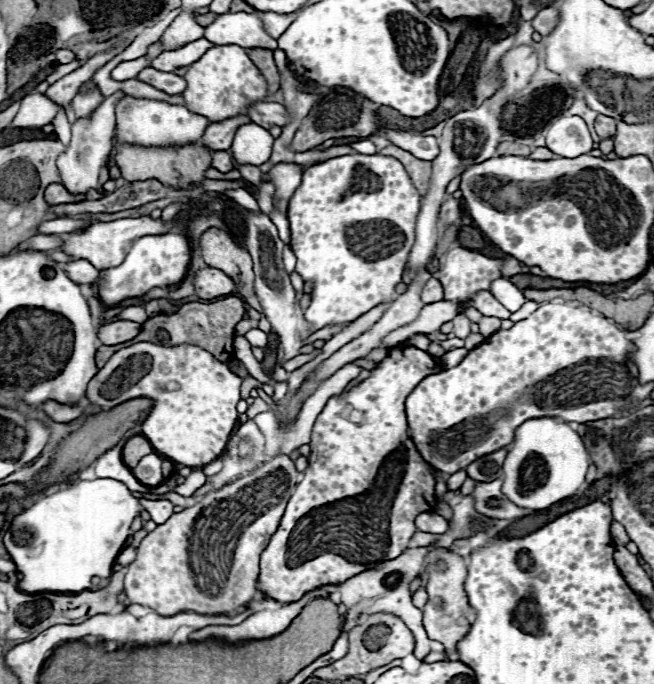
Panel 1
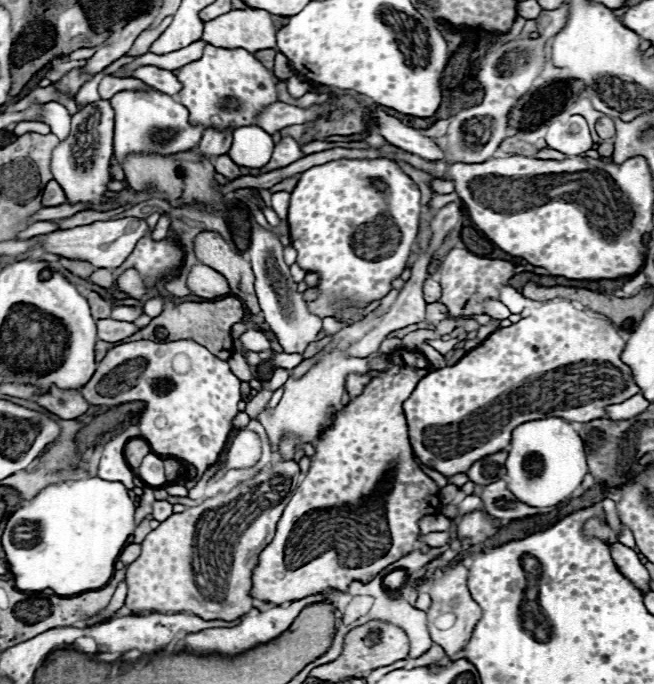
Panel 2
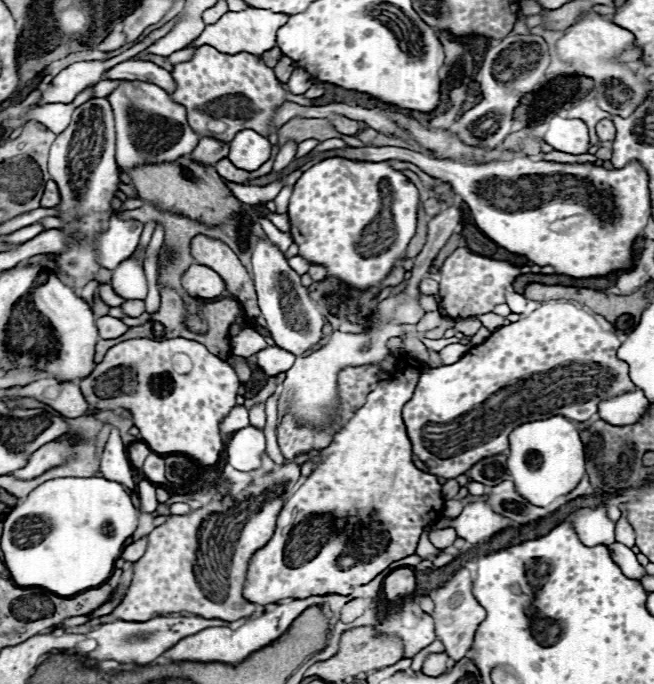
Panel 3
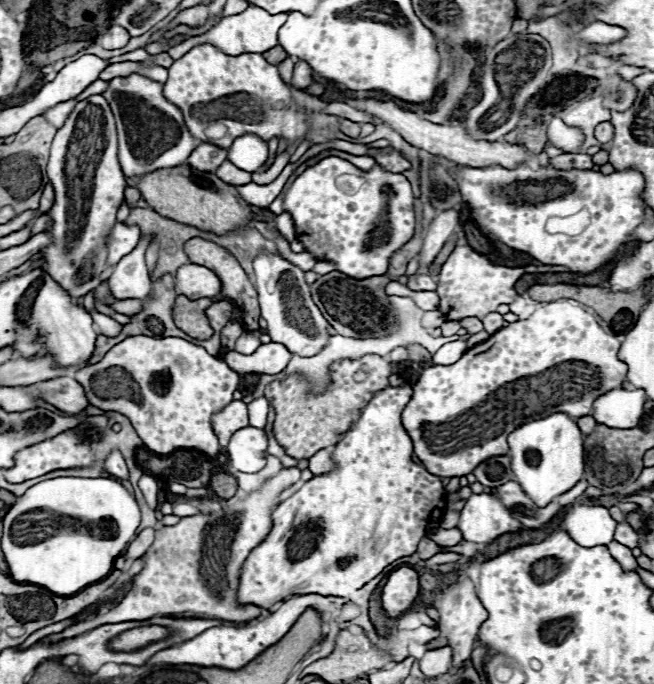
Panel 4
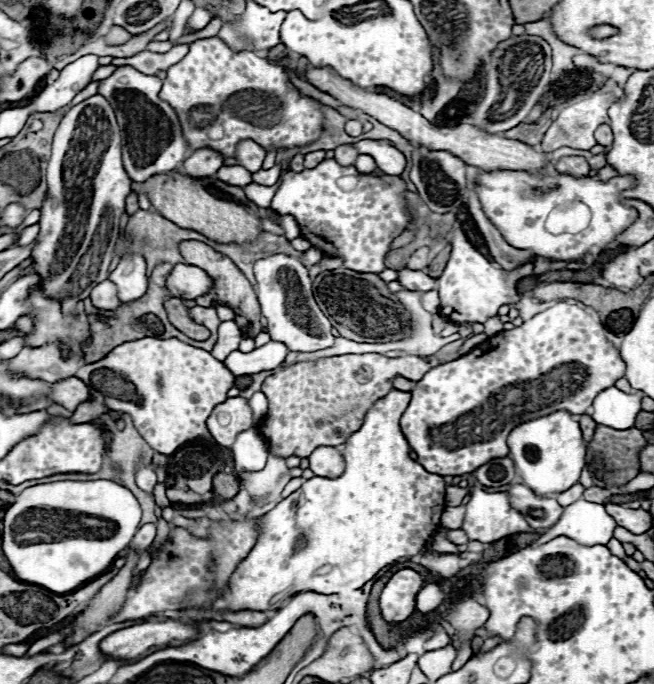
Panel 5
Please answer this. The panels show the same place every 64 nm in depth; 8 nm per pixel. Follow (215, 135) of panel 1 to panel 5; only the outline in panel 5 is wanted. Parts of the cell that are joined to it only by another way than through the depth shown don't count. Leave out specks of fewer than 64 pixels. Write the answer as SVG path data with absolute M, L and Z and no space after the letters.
M200 148L196 150L190 158L184 160L184 170L188 176L196 176L196 178L204 178L204 176L212 176L218 172L218 168L222 166L224 158L208 148Z

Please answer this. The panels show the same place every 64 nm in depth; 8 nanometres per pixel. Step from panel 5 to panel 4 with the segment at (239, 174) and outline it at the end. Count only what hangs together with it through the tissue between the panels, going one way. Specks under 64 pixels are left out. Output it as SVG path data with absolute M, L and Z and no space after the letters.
M228 160L216 170L216 174L220 176L220 180L224 180L226 184L232 184L232 186L242 186L242 184L252 182L250 172L244 172L244 170L236 168L236 166L234 166L232 162L228 162Z

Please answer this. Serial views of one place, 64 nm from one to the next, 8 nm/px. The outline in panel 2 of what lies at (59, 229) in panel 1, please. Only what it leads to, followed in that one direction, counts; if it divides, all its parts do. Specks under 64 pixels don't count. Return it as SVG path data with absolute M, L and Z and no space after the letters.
M34 222L34 224L30 224L26 230L22 230L22 232L18 234L18 238L20 238L20 240L30 240L30 238L34 238L34 236L48 234L48 232L54 232L54 230L58 230L58 226L56 226L54 222Z

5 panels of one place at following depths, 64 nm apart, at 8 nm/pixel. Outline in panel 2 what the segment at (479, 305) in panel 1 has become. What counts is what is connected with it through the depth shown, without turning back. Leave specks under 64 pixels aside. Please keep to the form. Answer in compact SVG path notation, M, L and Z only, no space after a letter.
M488 300L484 312L490 314L492 318L498 318L498 320L506 320L510 316L510 310L502 302L498 302L498 300Z

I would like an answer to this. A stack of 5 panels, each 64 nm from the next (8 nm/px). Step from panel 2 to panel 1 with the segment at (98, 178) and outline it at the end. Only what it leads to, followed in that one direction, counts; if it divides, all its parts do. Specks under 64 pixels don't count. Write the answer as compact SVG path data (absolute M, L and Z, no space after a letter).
M112 94L108 98L102 100L102 104L88 116L78 118L72 124L72 140L66 146L64 152L60 152L60 156L56 158L56 168L60 172L60 180L62 186L70 192L70 194L84 194L88 196L88 190L102 190L100 188L100 170L106 166L106 160L112 152L112 136L114 136L114 128L116 128L116 120L114 120L114 104L120 96Z

